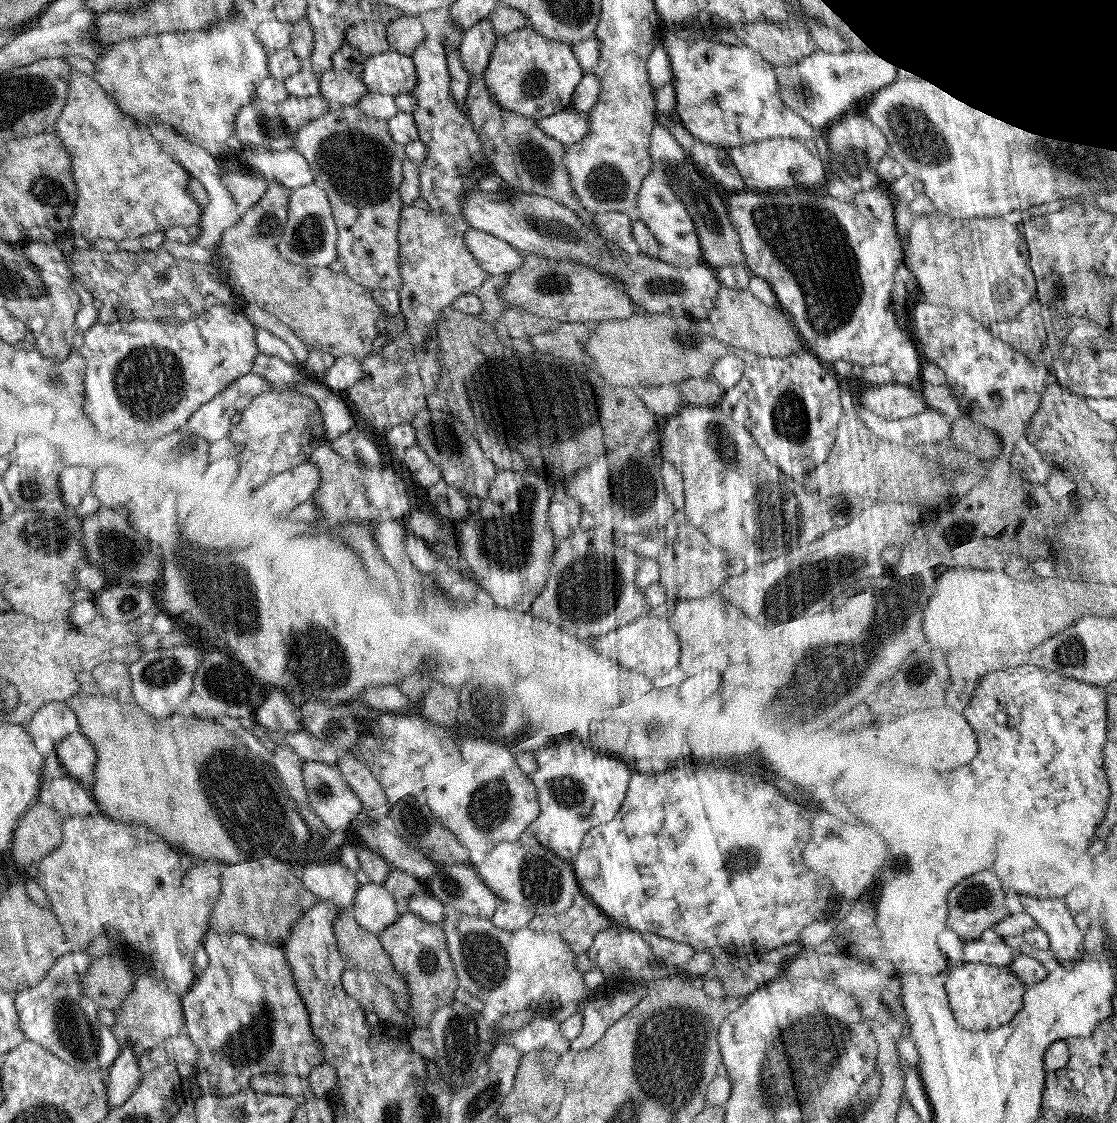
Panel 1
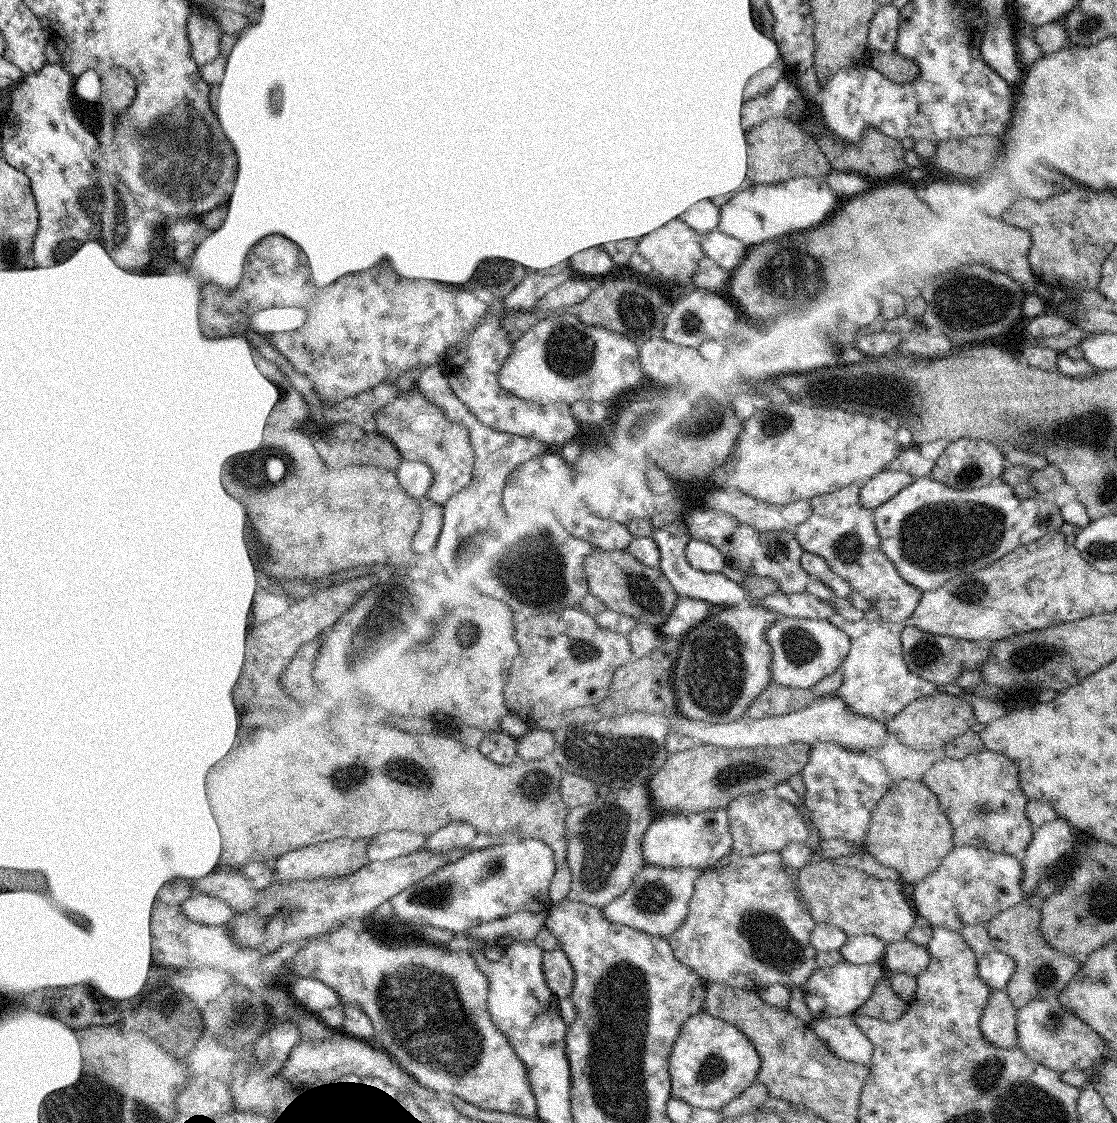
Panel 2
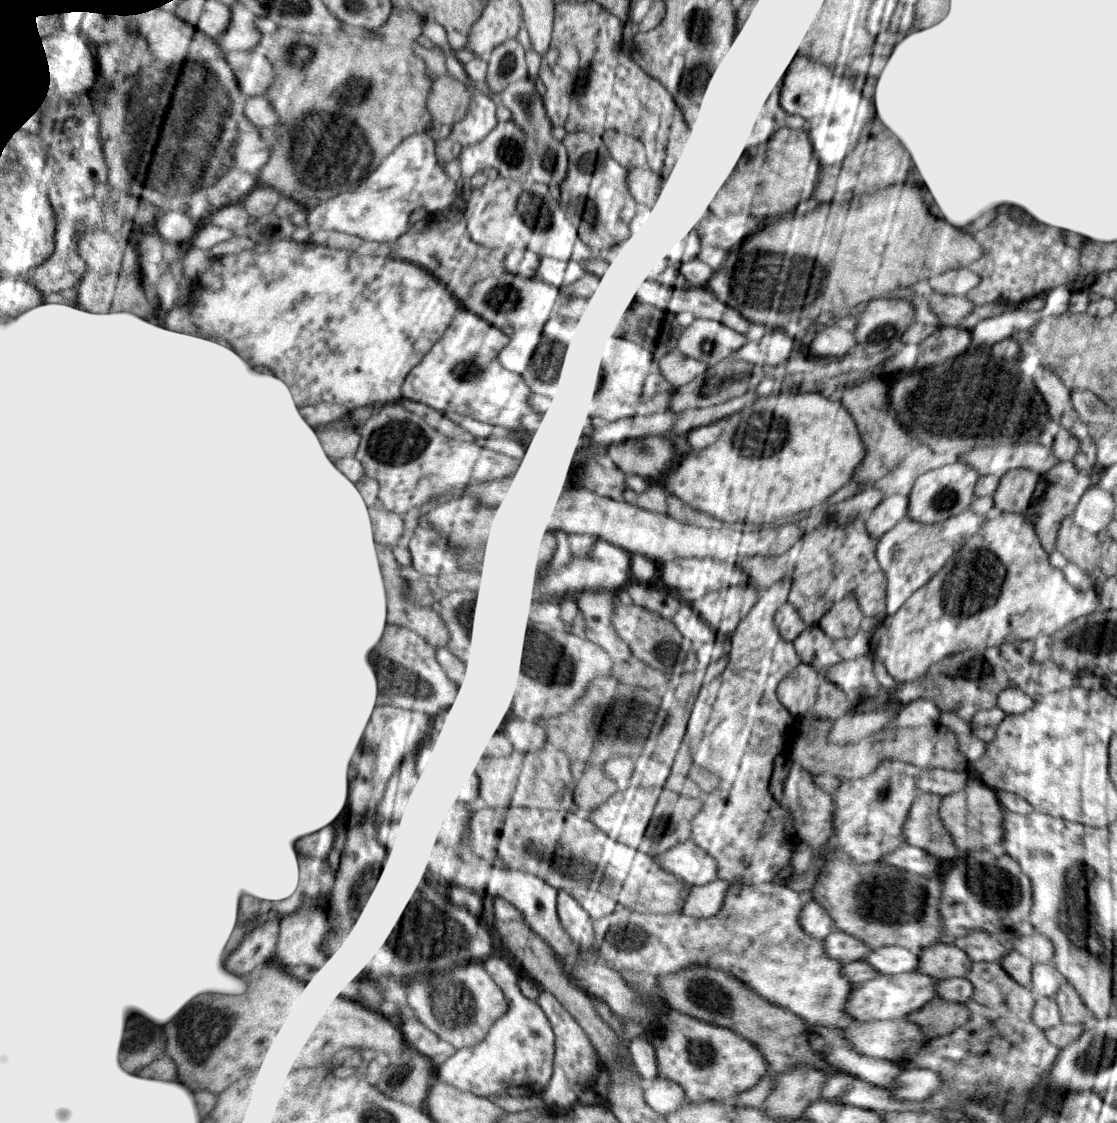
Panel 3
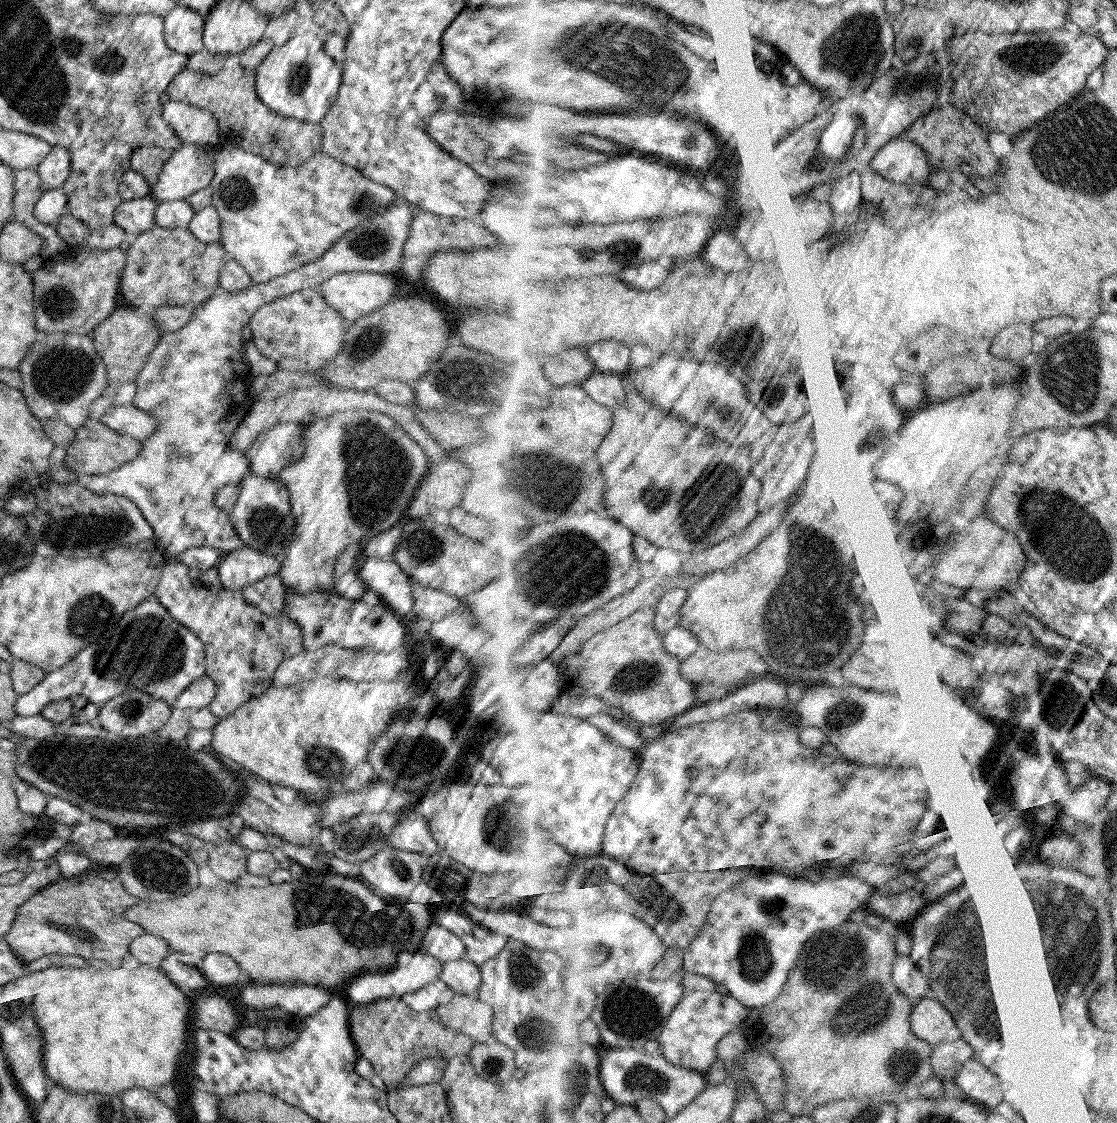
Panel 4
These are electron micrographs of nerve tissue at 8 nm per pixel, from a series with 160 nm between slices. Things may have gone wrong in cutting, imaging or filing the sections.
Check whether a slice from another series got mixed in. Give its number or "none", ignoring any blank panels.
none

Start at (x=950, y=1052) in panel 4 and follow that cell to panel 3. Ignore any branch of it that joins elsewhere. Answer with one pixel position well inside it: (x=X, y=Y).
(x=245, y=36)

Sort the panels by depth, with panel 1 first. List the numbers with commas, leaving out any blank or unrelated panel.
1, 3, 4, 2

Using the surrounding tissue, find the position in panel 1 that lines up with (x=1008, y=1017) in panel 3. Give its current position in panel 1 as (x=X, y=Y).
(x=322, y=13)

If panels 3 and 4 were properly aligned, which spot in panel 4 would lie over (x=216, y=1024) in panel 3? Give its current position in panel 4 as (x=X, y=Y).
(x=859, y=42)

